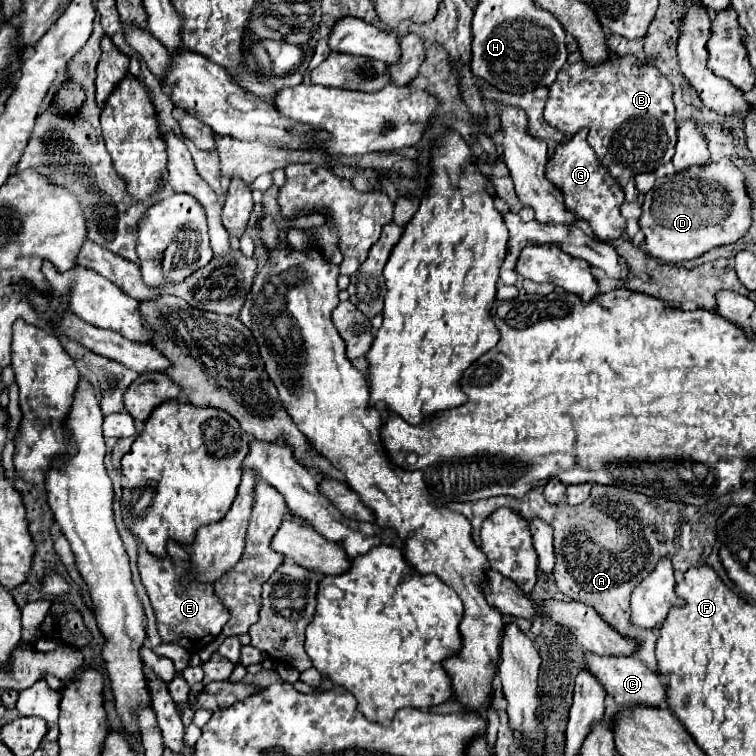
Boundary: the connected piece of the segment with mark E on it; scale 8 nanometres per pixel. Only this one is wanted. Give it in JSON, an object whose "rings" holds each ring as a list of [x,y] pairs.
{"rings":[[[177,542],[167,544],[165,558],[155,558],[145,550],[143,544],[139,544],[139,574],[151,600],[161,640],[179,644],[189,654],[197,654],[203,646],[207,646],[221,634],[221,628],[229,620],[229,612],[217,600],[213,584],[195,584],[195,580],[191,582],[191,576],[187,576],[187,556],[187,550]]]}

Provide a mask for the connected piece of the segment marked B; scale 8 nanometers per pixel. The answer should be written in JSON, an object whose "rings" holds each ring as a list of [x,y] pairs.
{"rings":[[[577,42],[567,48],[569,62],[559,70],[555,84],[551,84],[545,120],[565,136],[573,136],[587,126],[588,143],[599,162],[623,184],[641,172],[651,172],[669,162],[677,142],[671,82],[655,66],[635,56],[617,56],[611,52],[607,62],[585,64]]]}

